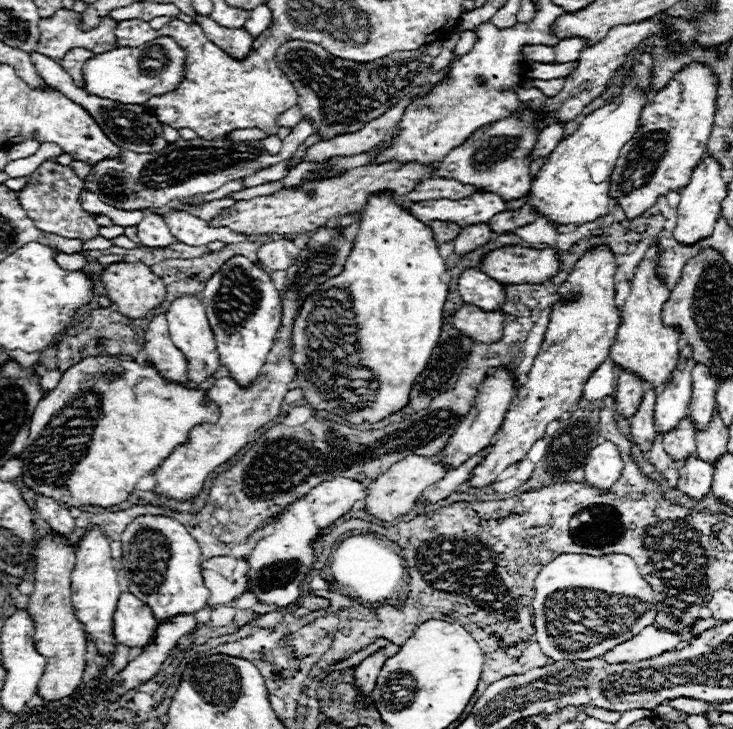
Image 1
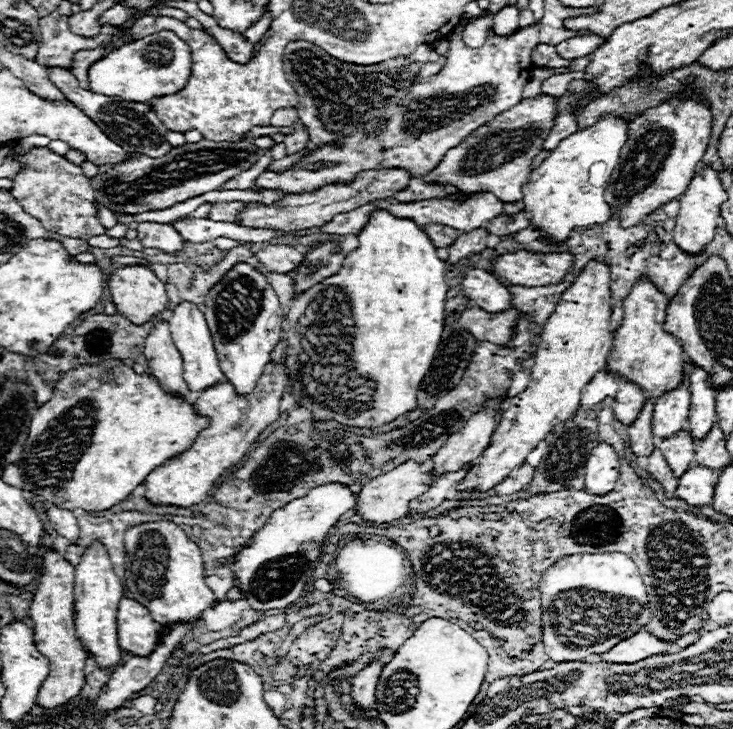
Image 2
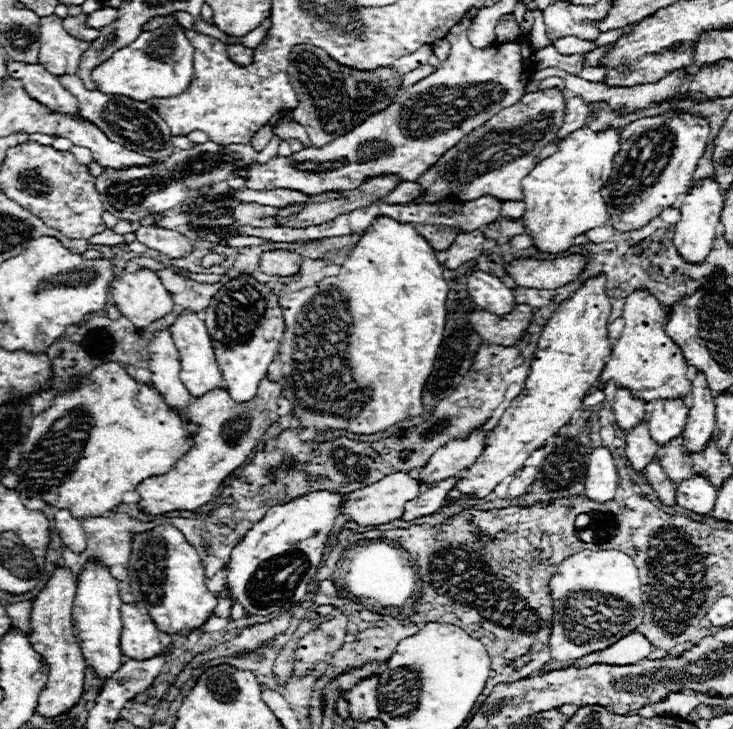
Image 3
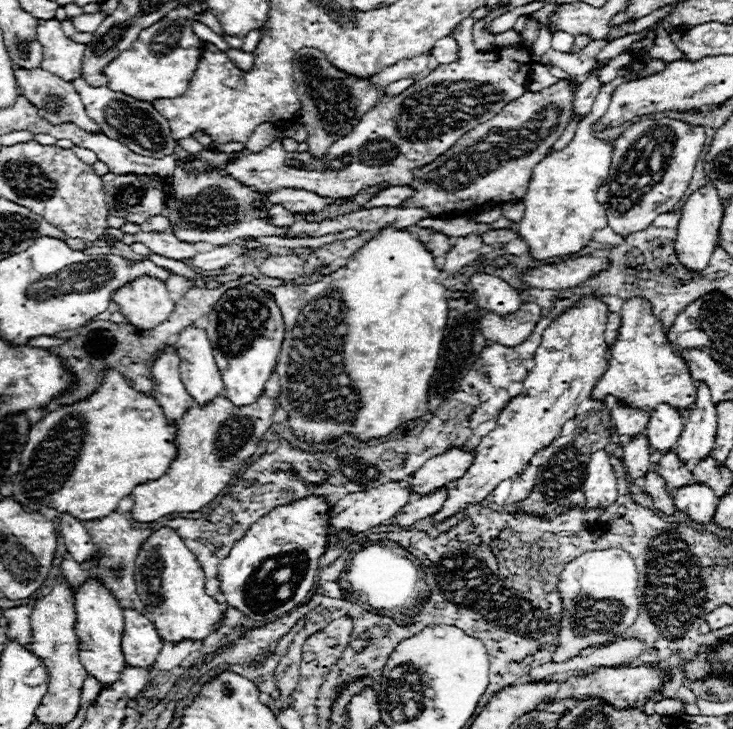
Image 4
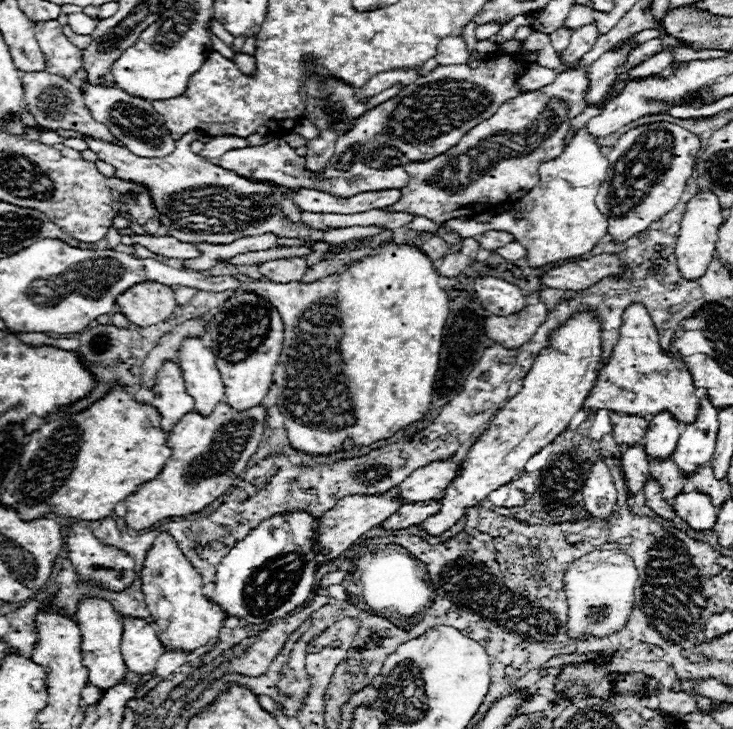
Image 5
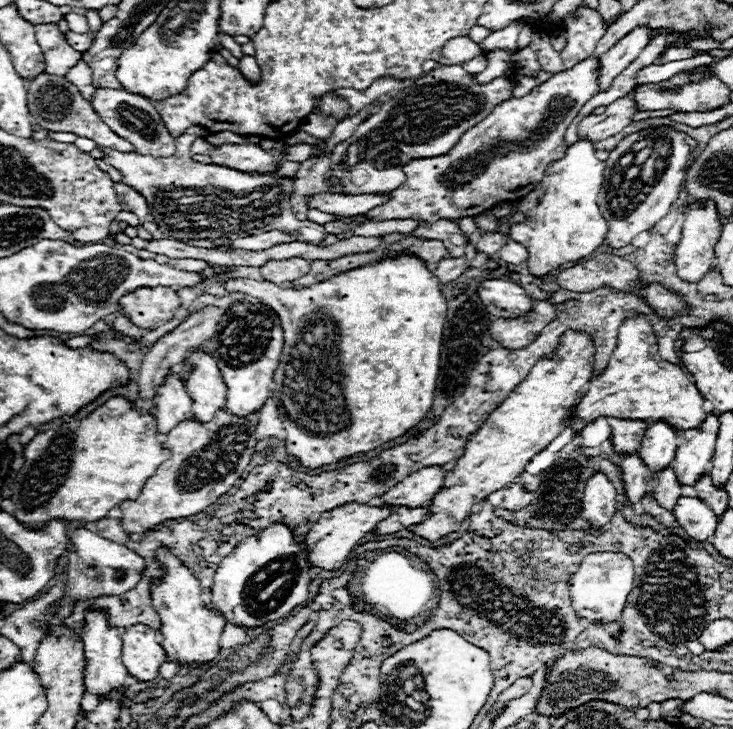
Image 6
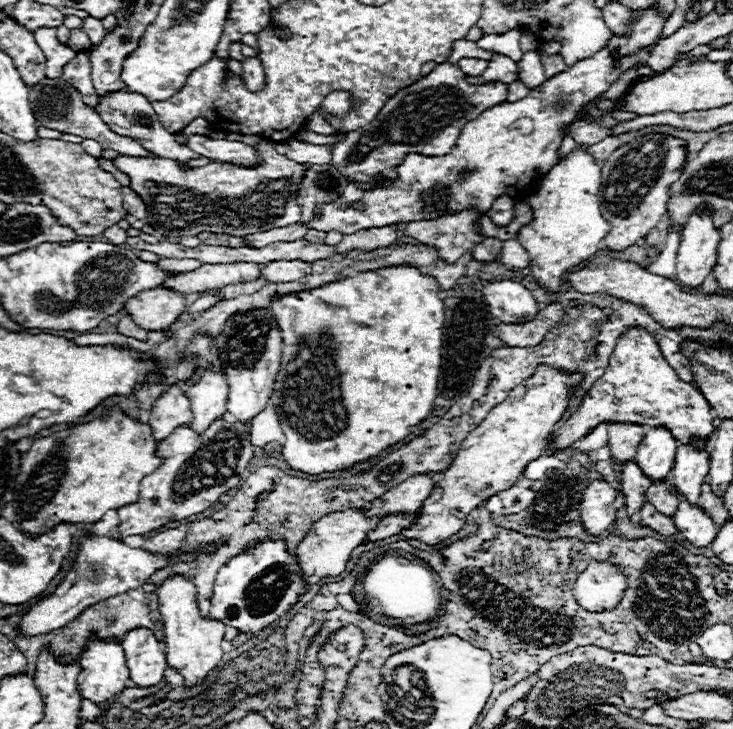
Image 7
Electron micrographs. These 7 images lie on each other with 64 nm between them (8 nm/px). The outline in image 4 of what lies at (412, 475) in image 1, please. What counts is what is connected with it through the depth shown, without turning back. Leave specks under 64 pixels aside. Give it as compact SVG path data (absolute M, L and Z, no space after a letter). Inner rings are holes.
M388 482L384 486L378 486L370 492L354 492L344 496L342 500L338 500L334 504L334 508L330 510L330 532L328 538L334 538L338 532L342 530L350 530L350 534L360 534L366 532L368 528L380 526L380 524L388 524L390 518L394 518L400 508L410 500L410 490L402 488L400 482Z

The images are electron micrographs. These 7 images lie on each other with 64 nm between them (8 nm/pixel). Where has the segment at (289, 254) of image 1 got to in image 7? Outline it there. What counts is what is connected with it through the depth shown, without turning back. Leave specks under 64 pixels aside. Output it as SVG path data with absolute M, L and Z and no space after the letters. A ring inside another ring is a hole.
M278 260L278 262L270 262L264 270L262 270L262 278L268 282L294 282L300 280L302 276L310 274L312 268L308 262L302 260Z

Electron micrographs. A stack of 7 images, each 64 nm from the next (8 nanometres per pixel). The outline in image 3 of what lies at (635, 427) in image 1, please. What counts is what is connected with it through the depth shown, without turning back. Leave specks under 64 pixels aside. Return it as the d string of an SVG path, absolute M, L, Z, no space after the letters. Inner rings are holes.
M642 422L640 426L636 426L628 436L626 436L626 458L628 464L636 470L636 472L644 472L646 464L654 458L654 448L658 448L650 434L648 434L648 424Z

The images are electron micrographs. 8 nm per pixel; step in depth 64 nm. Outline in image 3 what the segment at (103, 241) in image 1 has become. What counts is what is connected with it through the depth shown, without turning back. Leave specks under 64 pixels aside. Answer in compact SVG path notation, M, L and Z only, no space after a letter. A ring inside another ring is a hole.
M106 229L100 234L97 234L88 240L96 245L116 245L124 242L124 237L113 231L113 229Z

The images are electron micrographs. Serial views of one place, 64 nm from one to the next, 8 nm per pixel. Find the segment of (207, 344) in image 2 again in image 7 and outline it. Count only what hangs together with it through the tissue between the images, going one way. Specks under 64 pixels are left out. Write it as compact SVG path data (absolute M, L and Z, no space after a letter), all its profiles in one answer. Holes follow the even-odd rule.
M204 370L200 380L186 390L192 408L192 428L194 432L206 432L210 424L226 414L228 404L228 384L224 376L214 370Z

